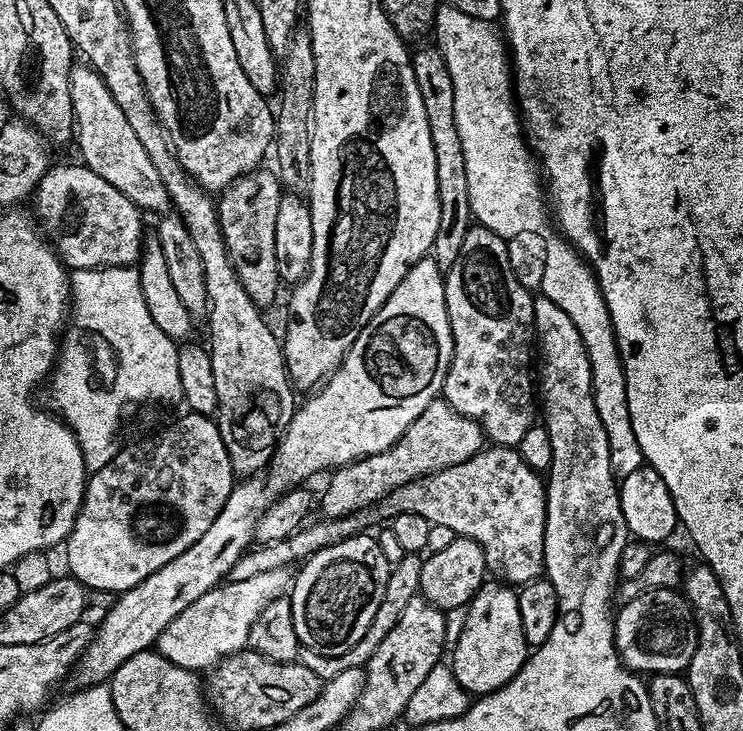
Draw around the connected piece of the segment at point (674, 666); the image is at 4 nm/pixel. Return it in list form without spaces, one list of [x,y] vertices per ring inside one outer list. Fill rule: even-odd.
[[[675,588],[646,590],[615,613],[616,648],[622,662],[637,674],[680,674],[687,669],[698,646],[696,616],[683,591]]]

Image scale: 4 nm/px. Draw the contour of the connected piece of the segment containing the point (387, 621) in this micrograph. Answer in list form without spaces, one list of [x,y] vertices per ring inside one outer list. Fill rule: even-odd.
[[[406,554],[402,558],[402,562],[391,565],[386,582],[386,594],[384,600],[378,606],[378,614],[374,614],[374,622],[370,622],[370,630],[366,630],[366,634],[362,634],[362,639],[354,646],[350,646],[350,650],[346,650],[346,654],[323,656],[314,650],[301,647],[298,657],[299,663],[305,664],[310,670],[314,670],[314,674],[318,674],[321,681],[324,682],[332,680],[334,674],[342,674],[342,670],[364,668],[368,659],[374,654],[374,650],[378,650],[378,646],[382,646],[386,634],[390,634],[390,630],[394,630],[394,626],[398,626],[398,618],[402,618],[402,610],[406,610],[410,598],[414,598],[419,593],[423,565],[423,559],[416,554]]]

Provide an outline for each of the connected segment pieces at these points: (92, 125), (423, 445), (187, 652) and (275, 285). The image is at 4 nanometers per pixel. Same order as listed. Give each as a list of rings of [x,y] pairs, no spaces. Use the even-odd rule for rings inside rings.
[[[86,64],[73,65],[71,72],[71,105],[74,106],[76,130],[74,140],[76,147],[80,150],[81,161],[88,168],[98,174],[100,178],[109,182],[110,186],[115,186],[122,194],[126,195],[138,209],[142,212],[150,210],[155,214],[166,214],[171,211],[171,200],[169,192],[166,190],[162,176],[151,162],[149,154],[143,149],[142,142],[138,139],[138,134],[131,129],[130,122],[126,119],[126,114],[119,109],[117,102],[110,95],[110,90],[93,69]]]
[[[437,398],[422,410],[422,414],[418,414],[418,418],[414,418],[414,422],[410,422],[406,434],[402,434],[394,446],[335,469],[327,477],[324,497],[321,500],[319,497],[319,515],[325,520],[337,520],[363,513],[363,508],[371,509],[379,504],[384,497],[398,490],[398,486],[406,486],[406,482],[414,482],[419,476],[458,466],[458,462],[474,458],[474,454],[483,452],[485,447],[486,437],[478,425],[458,414],[458,410],[451,408],[442,398]]]
[[[288,568],[266,570],[266,574],[258,574],[255,578],[246,578],[246,582],[228,580],[210,589],[198,602],[190,602],[166,630],[160,632],[155,642],[155,651],[161,652],[174,666],[182,666],[193,670],[211,670],[219,660],[225,660],[230,654],[242,652],[248,648],[250,628],[270,606],[270,602],[289,595],[293,573]]]
[[[257,170],[240,176],[218,196],[220,229],[228,257],[238,274],[238,282],[242,282],[246,294],[261,310],[267,309],[267,304],[274,303],[282,289],[274,250],[274,228],[277,225],[282,185],[275,171],[264,171]]]

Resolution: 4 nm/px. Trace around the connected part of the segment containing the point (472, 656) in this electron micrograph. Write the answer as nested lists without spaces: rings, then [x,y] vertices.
[[[485,582],[466,605],[466,626],[462,638],[451,649],[450,667],[454,678],[473,697],[479,698],[506,686],[530,655],[522,634],[522,614],[518,614],[517,589],[503,582]]]

